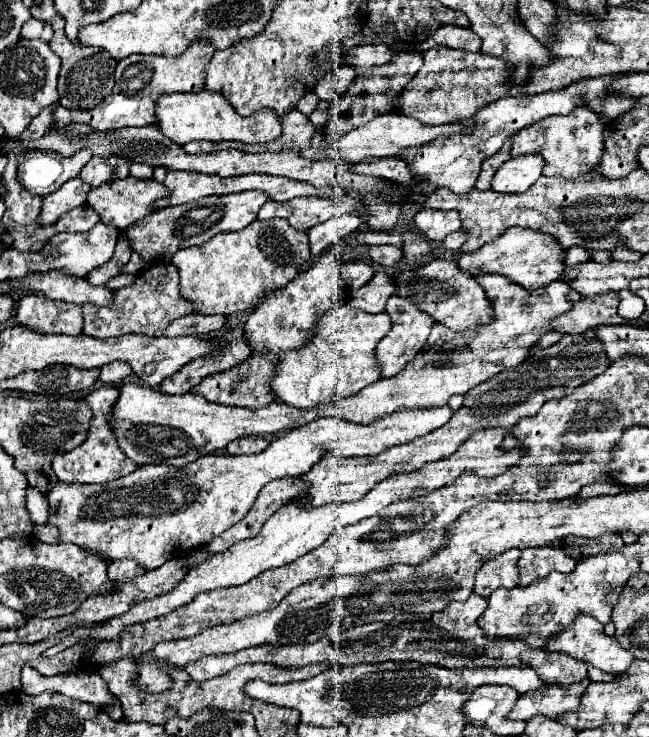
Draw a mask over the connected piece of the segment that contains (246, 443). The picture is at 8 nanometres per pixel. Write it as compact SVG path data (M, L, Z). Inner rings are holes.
M244 437L242 439L242 455L260 453L260 451L266 449L266 445L268 445L268 441L264 437L248 437L248 439Z

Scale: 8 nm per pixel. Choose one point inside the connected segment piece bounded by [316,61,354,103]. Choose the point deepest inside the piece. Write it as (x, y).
(330, 87)

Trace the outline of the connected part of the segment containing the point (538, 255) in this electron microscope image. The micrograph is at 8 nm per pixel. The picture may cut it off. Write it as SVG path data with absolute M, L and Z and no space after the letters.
M510 227L500 239L486 243L478 251L470 255L462 255L458 259L458 265L464 271L470 271L470 275L480 273L480 259L492 259L492 269L494 273L506 275L510 281L522 285L524 289L538 289L546 287L548 283L560 279L564 271L564 259L566 259L566 249L560 247L558 239L550 237L548 233L540 233L534 229L524 229L524 227Z

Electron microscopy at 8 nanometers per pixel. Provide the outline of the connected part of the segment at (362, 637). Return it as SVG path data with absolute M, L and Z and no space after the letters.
M470 595L464 603L450 603L444 611L432 615L418 613L398 613L390 623L368 623L360 627L346 629L336 637L326 635L316 643L306 645L262 645L242 649L232 655L210 655L202 657L196 663L188 663L186 671L194 681L208 681L232 671L238 665L246 663L270 663L284 669L302 669L312 663L326 663L330 667L340 665L358 665L358 663L382 663L382 661L418 661L424 665L436 665L446 669L462 669L462 667L534 667L538 677L548 685L566 687L576 681L614 681L620 673L598 671L598 667L590 667L590 663L582 663L580 659L570 659L570 655L558 655L544 649L532 649L522 641L500 639L492 641L478 627L478 617L486 611L486 599L478 595Z

